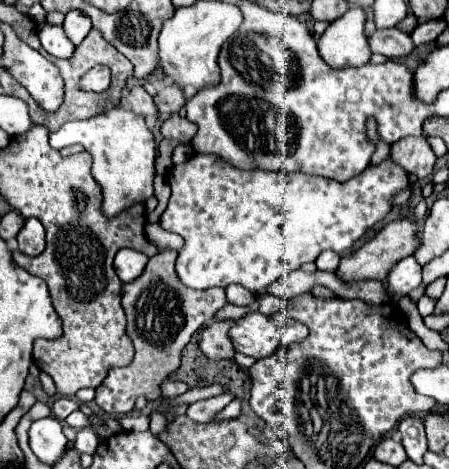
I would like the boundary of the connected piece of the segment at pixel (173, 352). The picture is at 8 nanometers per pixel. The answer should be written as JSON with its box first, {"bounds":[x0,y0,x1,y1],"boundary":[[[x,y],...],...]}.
{"bounds":[96,250,226,414],"boundary":[[[158,250],[158,256],[152,256],[146,264],[146,270],[142,276],[132,280],[130,284],[122,284],[122,308],[126,312],[126,332],[130,340],[134,342],[136,356],[130,366],[126,368],[112,368],[104,380],[96,388],[96,404],[108,412],[108,414],[126,414],[134,408],[134,402],[138,396],[144,396],[146,400],[156,400],[162,396],[162,382],[174,374],[180,368],[180,354],[182,348],[190,342],[190,336],[204,326],[208,320],[214,318],[214,314],[226,304],[224,290],[222,288],[210,288],[210,290],[192,290],[178,280],[178,274],[174,270],[176,262],[176,252],[174,250]]]}

